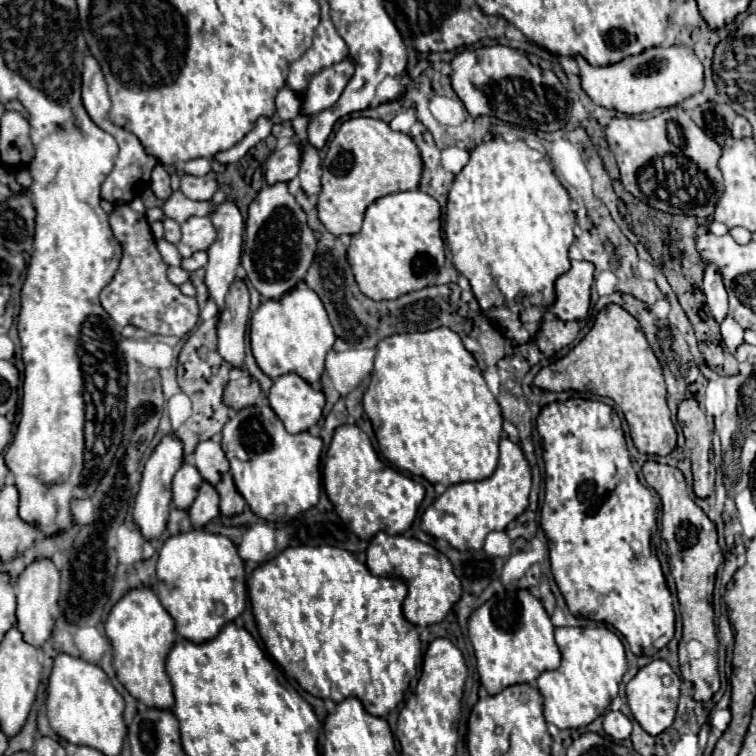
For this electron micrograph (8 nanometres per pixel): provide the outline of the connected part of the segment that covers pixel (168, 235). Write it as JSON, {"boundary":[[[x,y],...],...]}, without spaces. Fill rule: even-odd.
{"boundary":[[[164,219],[164,239],[170,243],[178,243],[180,241],[180,225],[172,219]]]}

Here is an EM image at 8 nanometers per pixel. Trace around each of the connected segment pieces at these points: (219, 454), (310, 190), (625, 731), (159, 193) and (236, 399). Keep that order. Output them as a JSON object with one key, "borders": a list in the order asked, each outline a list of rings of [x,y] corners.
{"borders":[[[[212,439],[210,441],[202,441],[202,443],[196,445],[194,465],[200,471],[200,475],[206,481],[210,481],[212,485],[216,485],[220,481],[220,477],[230,469],[220,443],[216,443]]],[[[304,145],[304,157],[302,157],[302,165],[300,165],[300,183],[302,183],[302,191],[308,197],[316,197],[322,191],[320,185],[320,157],[318,151]]],[[[608,711],[608,713],[604,715],[604,731],[606,731],[612,739],[616,739],[616,741],[628,739],[630,733],[632,733],[632,723],[630,723],[630,719],[628,719],[626,715],[622,715],[620,711]]],[[[158,163],[156,167],[154,167],[154,171],[152,171],[152,181],[150,181],[150,187],[152,187],[152,191],[154,191],[154,195],[158,197],[158,199],[168,199],[170,197],[170,175],[168,175],[168,171]]],[[[242,373],[236,381],[232,379],[226,385],[226,389],[224,389],[224,403],[234,407],[234,409],[242,409],[242,407],[254,405],[254,401],[258,399],[260,393],[262,393],[260,383],[250,373]]]]}

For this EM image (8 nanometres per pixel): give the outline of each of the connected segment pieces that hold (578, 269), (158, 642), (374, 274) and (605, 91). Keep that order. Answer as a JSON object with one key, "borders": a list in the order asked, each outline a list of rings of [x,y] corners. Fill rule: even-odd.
{"borders":[[[[572,261],[572,267],[556,281],[556,303],[548,311],[564,321],[586,319],[592,283],[594,265],[590,261]]],[[[150,587],[130,589],[108,613],[104,621],[106,637],[114,649],[114,671],[120,683],[130,691],[130,695],[148,707],[172,709],[174,693],[170,679],[164,669],[166,655],[176,641],[174,619],[158,601]]],[[[420,189],[376,199],[366,209],[364,225],[352,235],[348,247],[348,261],[360,291],[374,301],[384,301],[432,285],[436,271],[444,265],[440,217],[438,201]]],[[[652,47],[636,57],[606,67],[592,67],[582,57],[574,59],[580,67],[582,87],[590,99],[626,115],[640,115],[660,107],[678,105],[702,89],[702,63],[686,47]]]]}

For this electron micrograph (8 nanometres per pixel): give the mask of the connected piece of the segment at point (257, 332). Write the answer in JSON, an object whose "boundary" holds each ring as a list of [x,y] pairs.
{"boundary":[[[300,281],[280,301],[262,301],[252,313],[250,339],[256,363],[270,379],[296,373],[314,385],[324,373],[324,357],[332,349],[336,336],[334,329],[330,329],[330,319],[326,317],[326,309],[322,309],[322,301],[318,301],[318,295],[304,281]]]}

